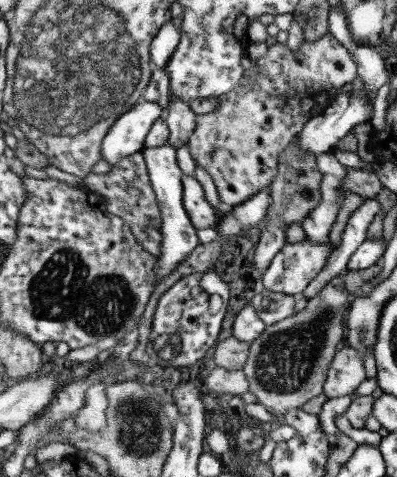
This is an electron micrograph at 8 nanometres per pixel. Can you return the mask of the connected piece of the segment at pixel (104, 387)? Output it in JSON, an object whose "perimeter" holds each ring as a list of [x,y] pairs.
{"perimeter":[[[100,383],[88,390],[88,402],[86,408],[80,410],[78,418],[74,418],[75,426],[90,432],[102,432],[108,428],[108,386],[110,384]]]}

